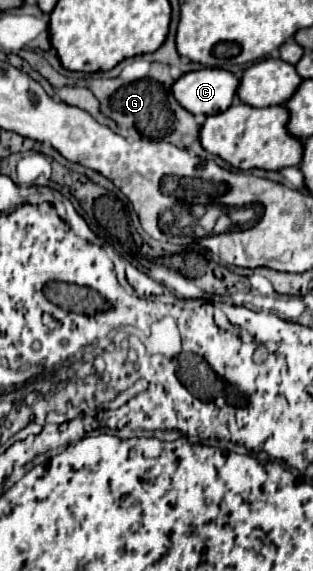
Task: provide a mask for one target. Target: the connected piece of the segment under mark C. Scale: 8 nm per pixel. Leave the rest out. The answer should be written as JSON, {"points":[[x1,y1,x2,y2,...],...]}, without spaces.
{"points":[[200,69,178,77,172,85,176,101,192,115,214,115,232,105,238,79,224,69]]}

